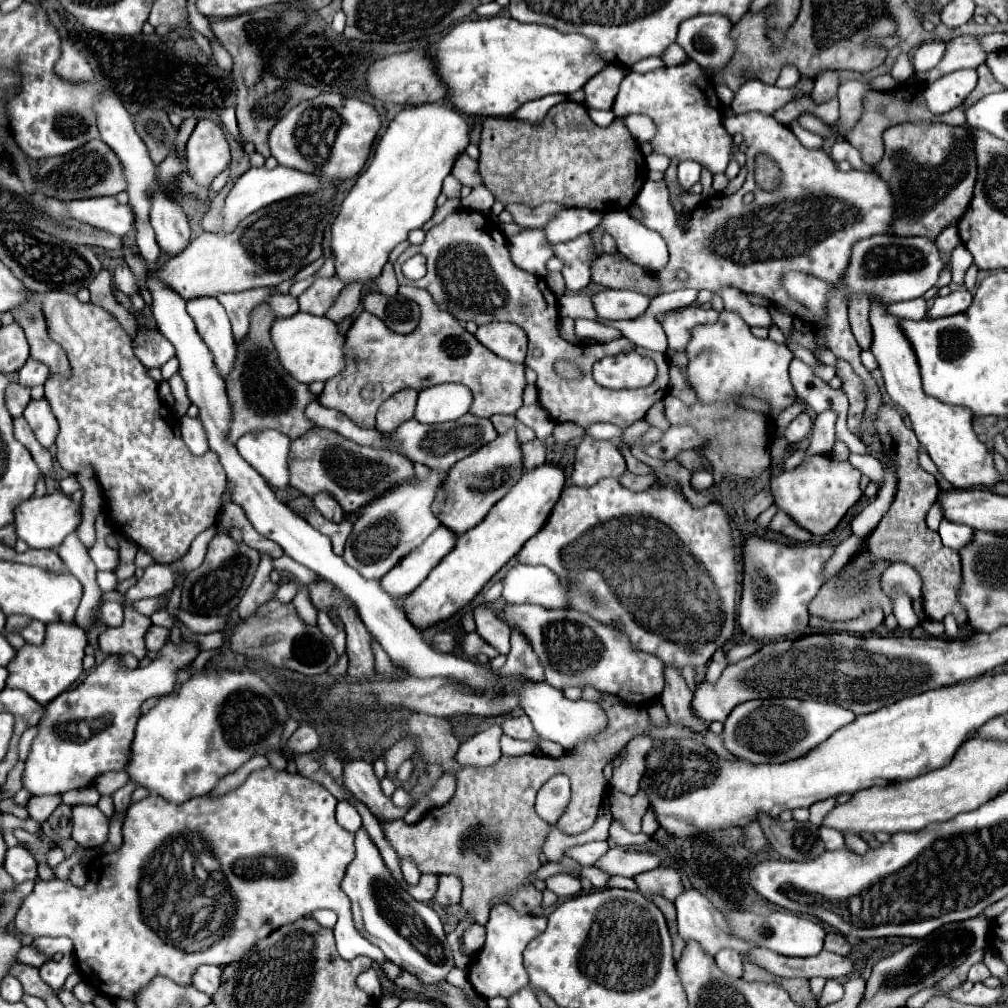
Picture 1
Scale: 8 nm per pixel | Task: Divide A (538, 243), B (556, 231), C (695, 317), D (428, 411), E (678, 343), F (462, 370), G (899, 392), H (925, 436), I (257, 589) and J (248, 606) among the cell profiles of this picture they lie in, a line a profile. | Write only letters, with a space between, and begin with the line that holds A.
A
B
C E
D
F
G H
I J

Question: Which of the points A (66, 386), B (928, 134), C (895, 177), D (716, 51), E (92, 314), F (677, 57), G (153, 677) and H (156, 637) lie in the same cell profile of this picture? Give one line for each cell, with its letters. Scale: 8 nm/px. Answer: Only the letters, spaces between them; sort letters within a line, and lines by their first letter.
A E
B C
D
F
G
H

